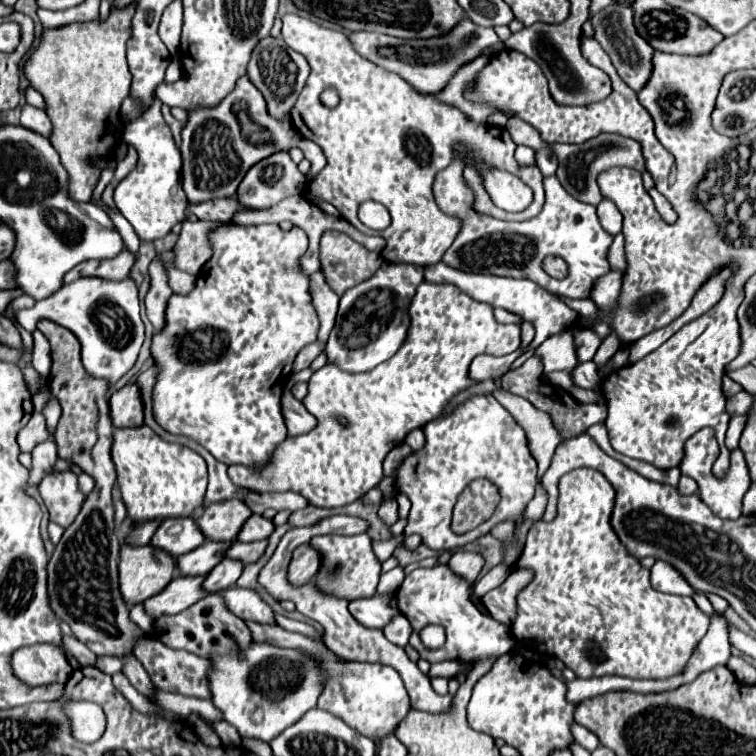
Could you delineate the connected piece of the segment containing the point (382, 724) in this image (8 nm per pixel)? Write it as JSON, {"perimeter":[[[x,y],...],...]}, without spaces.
{"perimeter":[[[245,621],[247,627],[251,629],[253,641],[259,643],[271,643],[277,647],[291,647],[291,649],[303,649],[311,653],[313,657],[319,657],[323,665],[327,667],[331,679],[327,681],[323,693],[319,695],[317,707],[323,711],[333,713],[335,717],[341,717],[351,729],[367,735],[367,737],[379,737],[383,739],[385,735],[393,733],[399,721],[409,713],[411,705],[407,701],[407,691],[403,687],[403,681],[395,669],[389,665],[379,665],[379,663],[357,663],[357,661],[339,661],[335,653],[325,649],[323,643],[317,643],[301,633],[287,631],[279,625],[259,625],[255,621]]]}

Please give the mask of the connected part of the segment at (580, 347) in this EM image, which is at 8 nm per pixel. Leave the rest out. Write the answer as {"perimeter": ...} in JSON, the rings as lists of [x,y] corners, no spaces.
{"perimeter":[[[581,327],[573,329],[573,335],[575,335],[575,347],[577,347],[579,361],[591,361],[601,345],[601,337],[595,331],[581,329]]]}

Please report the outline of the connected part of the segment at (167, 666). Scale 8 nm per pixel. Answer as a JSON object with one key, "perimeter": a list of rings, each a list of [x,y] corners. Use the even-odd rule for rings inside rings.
{"perimeter":[[[143,635],[139,637],[139,645],[135,645],[135,653],[133,653],[141,665],[147,669],[153,685],[161,691],[171,691],[171,693],[181,693],[181,695],[189,695],[189,697],[203,697],[209,699],[209,687],[207,687],[207,669],[209,669],[209,661],[205,661],[199,655],[187,653],[187,651],[177,651],[171,649],[167,645],[163,645],[155,635]]]}

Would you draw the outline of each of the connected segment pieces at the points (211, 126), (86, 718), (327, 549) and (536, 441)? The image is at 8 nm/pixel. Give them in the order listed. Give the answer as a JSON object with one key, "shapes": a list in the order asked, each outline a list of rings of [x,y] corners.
{"shapes":[[[[241,77],[237,81],[237,85],[235,85],[235,91],[229,93],[217,107],[213,107],[213,109],[197,109],[197,111],[189,113],[189,121],[185,123],[185,127],[181,131],[181,137],[183,137],[183,143],[181,143],[183,191],[187,193],[189,203],[201,203],[201,201],[217,199],[217,197],[231,197],[231,195],[235,195],[241,179],[251,169],[251,165],[267,159],[271,153],[277,153],[277,151],[289,151],[293,147],[301,149],[305,159],[311,163],[310,172],[306,176],[307,181],[311,181],[319,173],[319,169],[325,167],[323,151],[313,141],[305,139],[291,125],[291,121],[279,121],[279,119],[271,117],[269,111],[267,111],[267,103],[265,103],[261,91],[247,77]]],[[[65,701],[63,713],[71,721],[71,735],[81,743],[95,743],[105,729],[105,713],[99,705],[87,701]]],[[[317,535],[311,539],[311,545],[323,555],[323,565],[321,571],[317,573],[317,587],[335,593],[337,597],[345,597],[347,601],[351,599],[361,599],[361,597],[373,597],[377,591],[377,583],[381,577],[381,563],[377,561],[371,539],[369,535],[353,535],[353,537],[343,537],[343,535]]],[[[499,389],[493,395],[527,433],[527,447],[537,461],[539,475],[543,475],[549,469],[551,457],[561,439],[559,431],[551,423],[551,417],[543,411],[537,411],[526,399],[511,395],[505,389]]]]}

